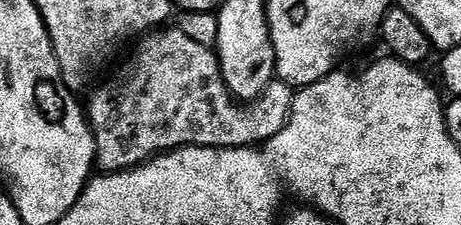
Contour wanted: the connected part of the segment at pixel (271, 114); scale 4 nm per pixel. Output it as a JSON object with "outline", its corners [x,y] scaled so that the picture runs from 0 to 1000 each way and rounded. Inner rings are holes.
{"outline":[[[354,116],[343,133],[317,147],[295,191],[304,196],[295,204],[293,236],[260,293],[258,324],[243,356],[228,360],[191,444],[184,444],[189,529],[197,542],[197,587],[206,604],[206,707],[213,742],[226,769],[271,764],[278,747],[297,747],[304,729],[315,729],[319,716],[332,711],[358,676],[375,671],[377,658],[542,658],[547,649],[566,649],[584,613],[610,596],[610,578],[623,556],[623,529],[631,502],[631,458],[640,444],[640,409],[629,373],[618,373],[612,356],[599,347],[588,360],[588,378],[553,444],[521,453],[492,396],[492,369],[479,329],[473,244],[456,209],[419,182],[388,116],[371,120]]]}

